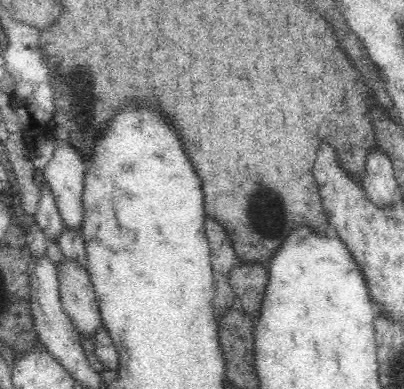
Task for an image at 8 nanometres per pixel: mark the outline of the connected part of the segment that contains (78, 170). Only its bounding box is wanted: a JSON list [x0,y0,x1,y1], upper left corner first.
[40,143,85,239]

